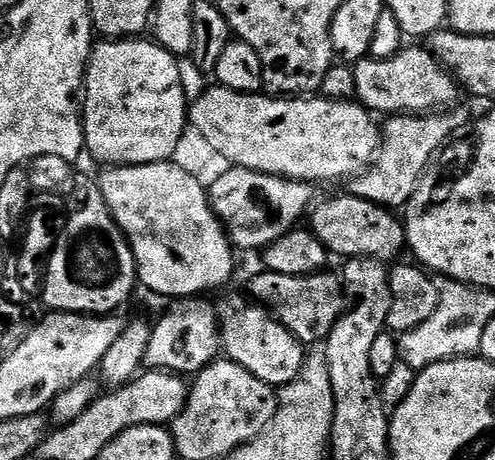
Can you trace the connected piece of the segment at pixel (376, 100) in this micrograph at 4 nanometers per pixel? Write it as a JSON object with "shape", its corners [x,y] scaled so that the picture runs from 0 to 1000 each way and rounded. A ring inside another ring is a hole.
{"shape":[[[816,102],[786,128],[762,128],[743,120],[731,133],[715,135],[713,148],[721,172],[723,226],[758,250],[861,250],[895,241],[917,230],[911,226],[931,204],[919,170],[863,102]]]}

